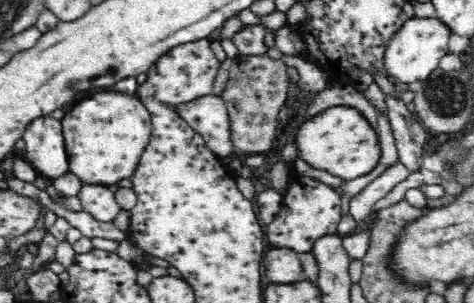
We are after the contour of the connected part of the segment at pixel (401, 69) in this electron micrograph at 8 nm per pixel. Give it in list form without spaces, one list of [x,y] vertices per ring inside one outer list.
[[[438,18],[409,19],[404,27],[395,34],[386,50],[384,67],[392,83],[402,82],[410,86],[412,83],[425,80],[438,69],[440,58],[449,52],[448,42],[453,33]]]

